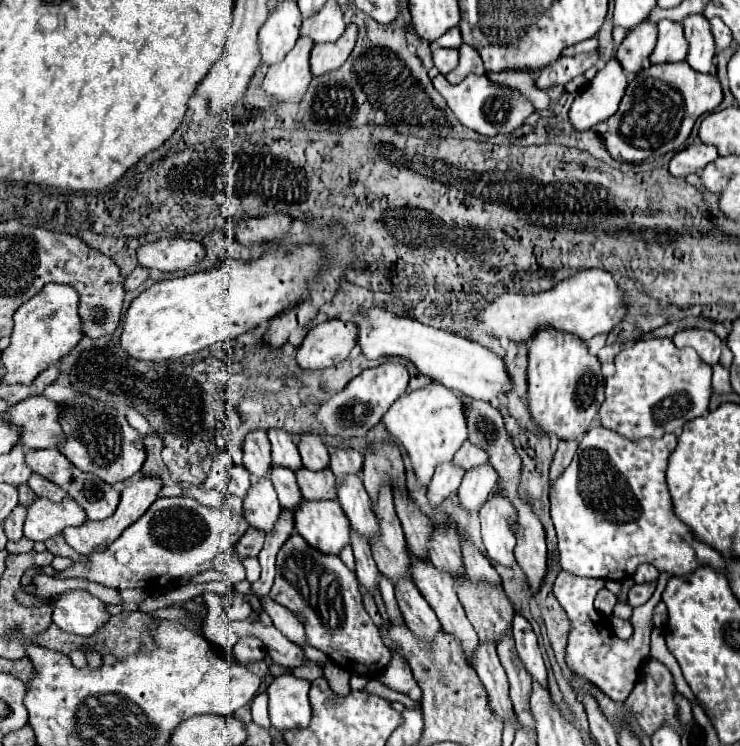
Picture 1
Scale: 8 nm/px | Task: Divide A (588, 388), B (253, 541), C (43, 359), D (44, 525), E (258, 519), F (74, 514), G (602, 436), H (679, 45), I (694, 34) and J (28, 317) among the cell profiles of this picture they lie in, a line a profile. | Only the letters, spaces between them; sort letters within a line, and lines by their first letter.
A
B
C J
D F
E
G
H
I

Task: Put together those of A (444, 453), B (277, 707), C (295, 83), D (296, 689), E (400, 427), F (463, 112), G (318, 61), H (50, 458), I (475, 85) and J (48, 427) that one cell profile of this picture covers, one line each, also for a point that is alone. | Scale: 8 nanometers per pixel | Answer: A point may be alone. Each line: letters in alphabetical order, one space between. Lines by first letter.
A E
B D
C
F I
G
H
J

